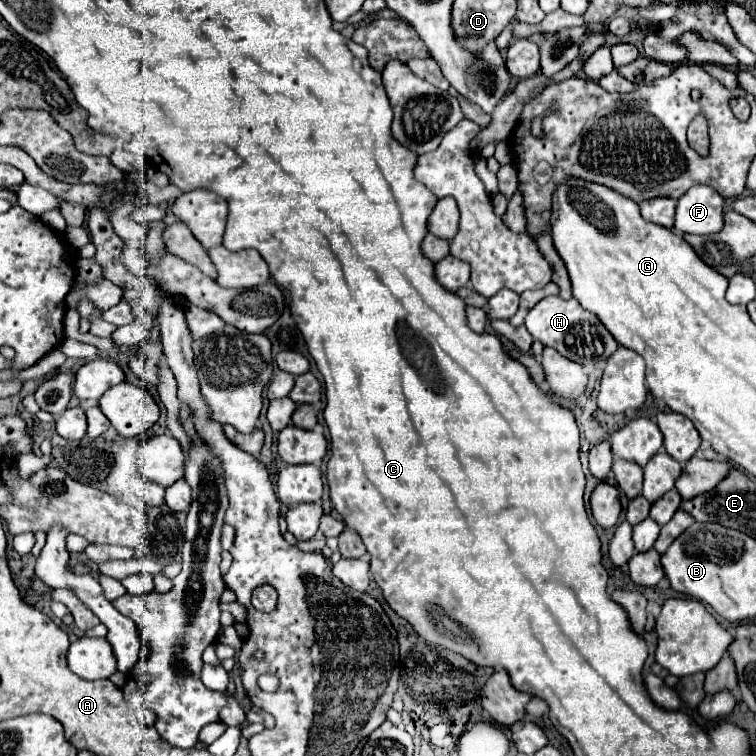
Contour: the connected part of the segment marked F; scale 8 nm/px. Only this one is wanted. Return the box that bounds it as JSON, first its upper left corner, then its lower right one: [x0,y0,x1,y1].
[674,184,724,234]

